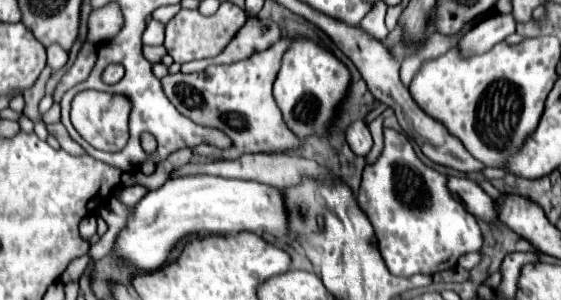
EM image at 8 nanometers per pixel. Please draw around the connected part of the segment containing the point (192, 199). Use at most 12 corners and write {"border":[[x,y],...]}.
{"border":[[188,174],[148,192],[114,244],[150,272],[186,234],[286,238],[282,190]]}

